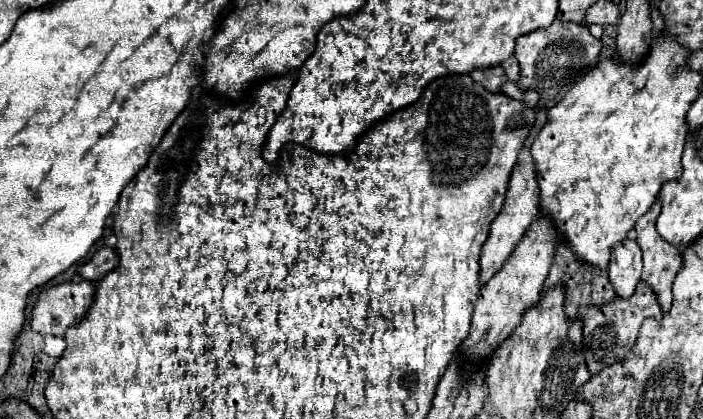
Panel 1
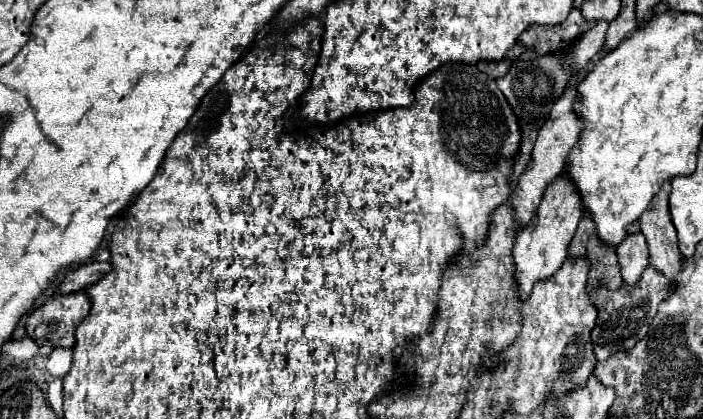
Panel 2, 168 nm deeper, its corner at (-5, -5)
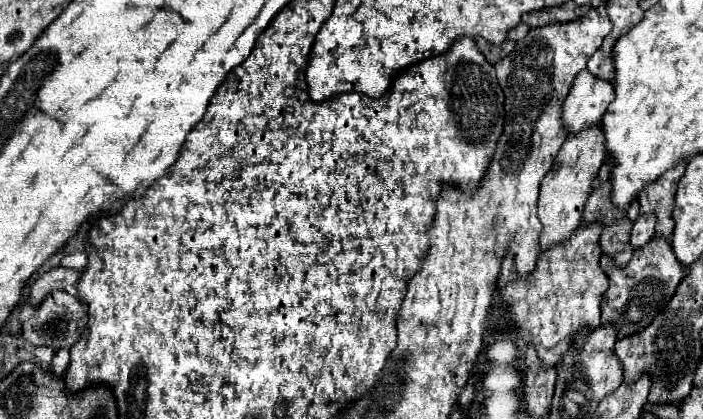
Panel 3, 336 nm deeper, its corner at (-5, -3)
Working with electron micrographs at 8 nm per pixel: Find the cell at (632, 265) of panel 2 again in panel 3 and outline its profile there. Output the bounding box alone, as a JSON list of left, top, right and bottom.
[631,213,657,249]

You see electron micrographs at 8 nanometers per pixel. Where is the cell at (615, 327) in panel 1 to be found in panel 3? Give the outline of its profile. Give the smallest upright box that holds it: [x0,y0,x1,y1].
[601,235,685,337]

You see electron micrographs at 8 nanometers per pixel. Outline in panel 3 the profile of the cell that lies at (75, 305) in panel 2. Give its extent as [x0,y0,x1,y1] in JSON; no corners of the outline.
[23,291,87,349]

